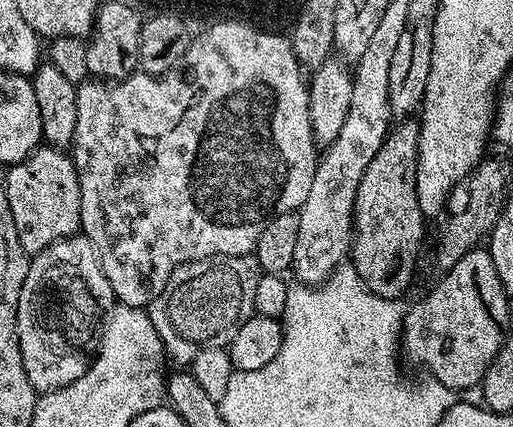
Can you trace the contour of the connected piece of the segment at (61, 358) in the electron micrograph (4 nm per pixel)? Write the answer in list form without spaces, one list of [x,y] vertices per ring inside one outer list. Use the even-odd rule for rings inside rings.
[[[85,234],[62,238],[31,257],[18,301],[18,343],[35,395],[51,394],[84,376],[86,345],[115,305],[108,276],[104,276],[96,248]]]

